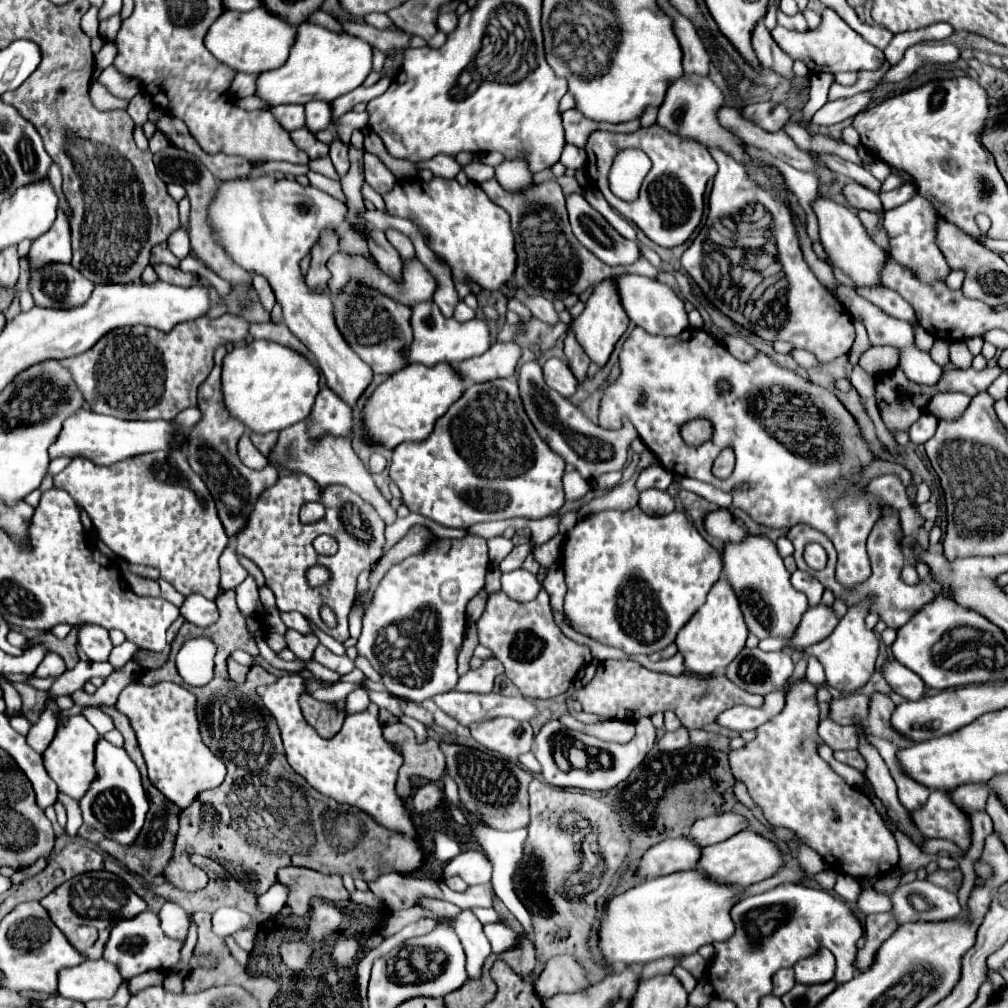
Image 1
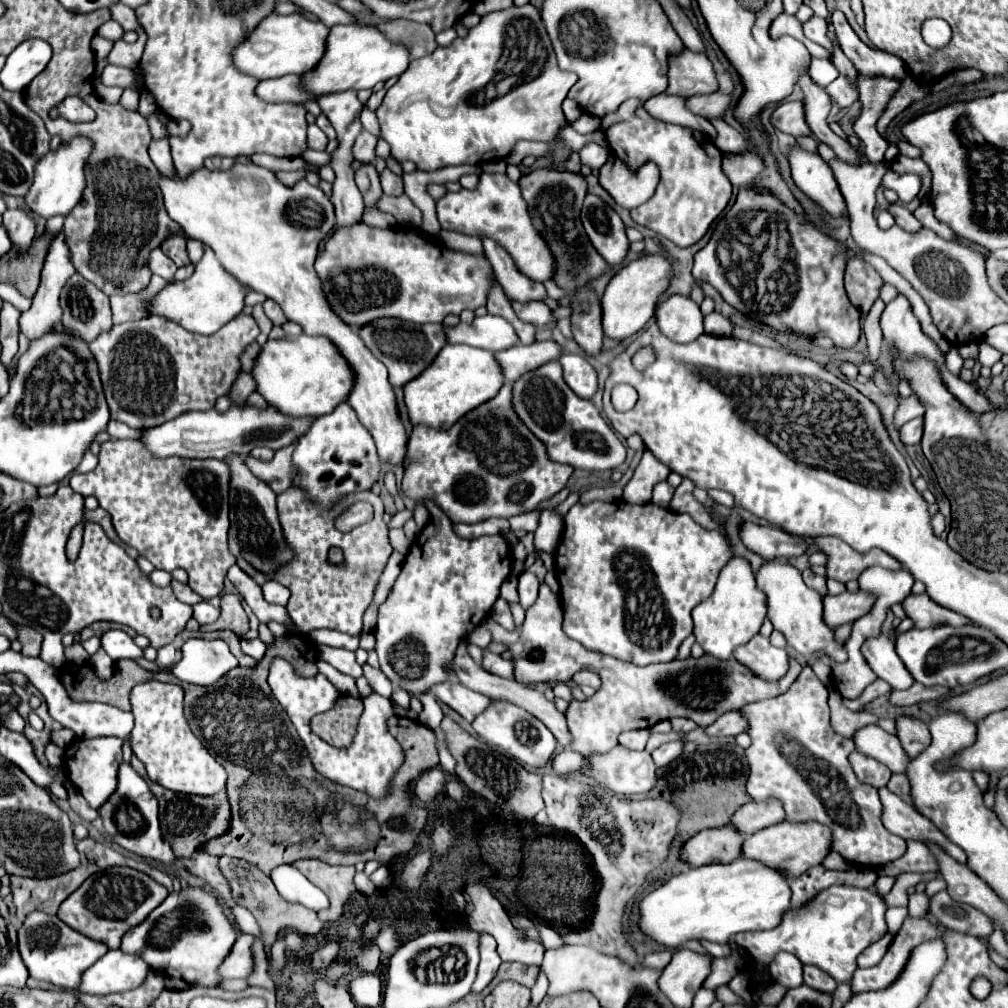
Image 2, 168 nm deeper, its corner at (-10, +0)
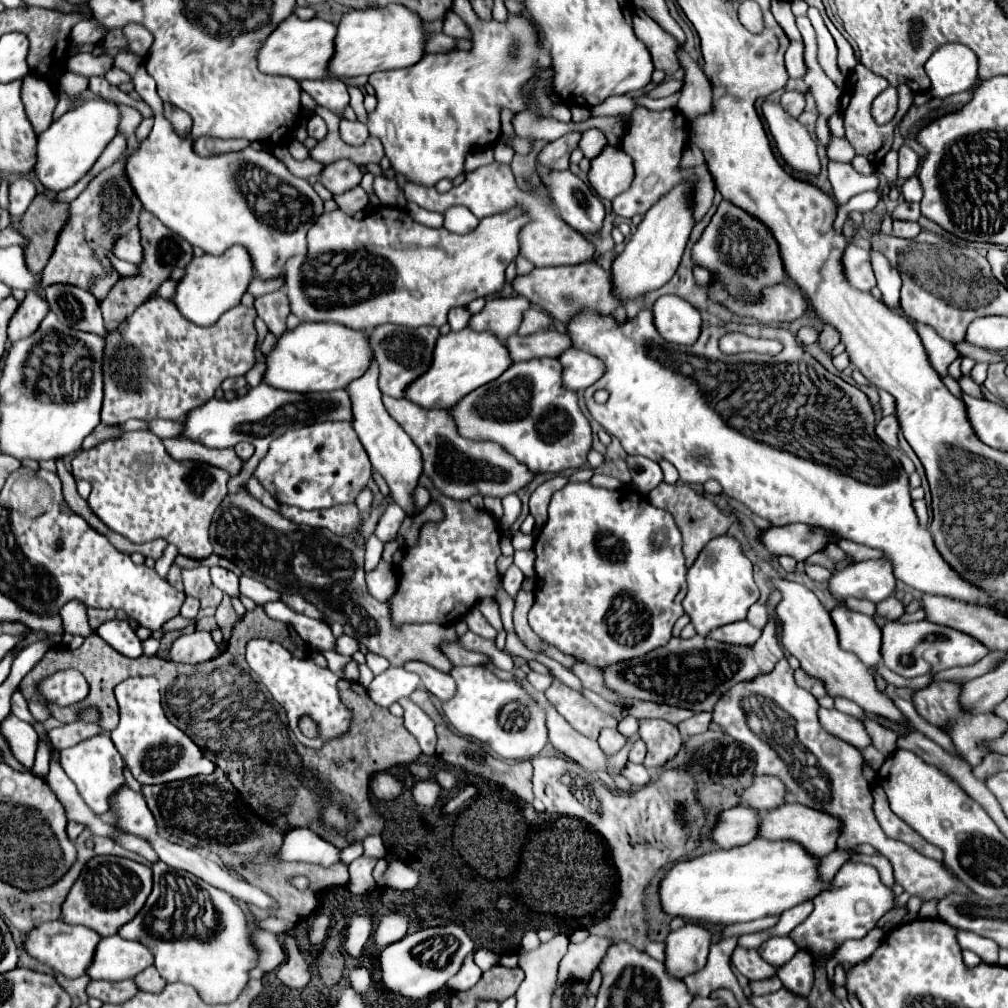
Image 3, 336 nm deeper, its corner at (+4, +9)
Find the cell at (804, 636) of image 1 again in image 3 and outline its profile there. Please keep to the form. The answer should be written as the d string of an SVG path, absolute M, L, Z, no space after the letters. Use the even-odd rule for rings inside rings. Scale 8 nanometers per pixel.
M880 557L878 561L852 563L846 569L832 575L828 583L830 583L828 591L838 601L858 597L880 603L886 597L890 597L896 589L896 577L886 557Z

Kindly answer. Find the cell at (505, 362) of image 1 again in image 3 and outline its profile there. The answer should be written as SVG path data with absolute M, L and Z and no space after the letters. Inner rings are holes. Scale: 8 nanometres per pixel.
M538 331L528 337L512 335L506 341L514 361L530 361L536 357L560 357L566 349L572 347L572 339L566 333Z

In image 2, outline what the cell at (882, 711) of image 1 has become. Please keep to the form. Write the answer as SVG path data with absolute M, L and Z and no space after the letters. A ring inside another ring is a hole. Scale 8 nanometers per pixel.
M912 716L896 718L896 736L902 742L902 748L906 750L906 754L910 758L916 758L916 754L920 754L924 750L924 746L928 746L928 742L930 742L928 724L924 720L912 718Z

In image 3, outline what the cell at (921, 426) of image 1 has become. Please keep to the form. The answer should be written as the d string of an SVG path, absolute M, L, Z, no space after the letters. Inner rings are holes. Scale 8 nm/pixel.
M894 415L882 417L882 419L878 421L878 425L876 425L876 435L878 435L886 445L890 445L890 447L894 447L894 449L898 449L898 431L900 431L900 425L898 425L898 421L896 421Z

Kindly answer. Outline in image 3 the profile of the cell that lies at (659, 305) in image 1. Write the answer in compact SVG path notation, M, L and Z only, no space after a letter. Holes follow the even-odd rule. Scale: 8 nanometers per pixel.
M664 295L656 301L654 323L658 333L676 345L692 345L702 331L700 313L676 295Z

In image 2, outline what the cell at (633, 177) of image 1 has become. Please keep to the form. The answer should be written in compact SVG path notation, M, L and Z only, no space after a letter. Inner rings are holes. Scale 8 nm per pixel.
M611 154L606 164L599 170L600 185L622 208L636 208L648 198L652 198L660 180L656 164L648 162L638 172L630 172L626 166L621 170L622 161Z

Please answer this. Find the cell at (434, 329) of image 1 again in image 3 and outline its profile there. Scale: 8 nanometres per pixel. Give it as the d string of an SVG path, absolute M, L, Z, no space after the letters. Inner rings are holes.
M490 297L486 307L472 315L470 327L476 331L490 331L500 339L514 335L522 323L522 313L530 307L526 297Z

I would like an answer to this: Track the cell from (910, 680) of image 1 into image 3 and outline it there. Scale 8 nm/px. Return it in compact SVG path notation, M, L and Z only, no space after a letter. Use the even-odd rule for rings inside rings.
M838 605L830 611L834 627L838 631L840 647L852 651L860 657L866 667L874 667L882 661L880 655L880 627L876 621L864 613L852 611L844 605Z

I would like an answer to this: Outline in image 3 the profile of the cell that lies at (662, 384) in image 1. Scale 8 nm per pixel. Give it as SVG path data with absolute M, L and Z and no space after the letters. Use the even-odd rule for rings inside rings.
M582 309L578 311L566 325L568 333L570 333L570 339L574 343L574 347L586 351L586 353L592 353L594 357L602 359L604 365L606 365L606 373L602 375L600 381L596 381L594 385L590 385L584 393L584 399L586 399L586 405L588 405L588 411L590 415L614 437L620 439L622 447L626 449L628 455L642 455L642 457L648 457L652 461L660 461L660 459L666 459L670 461L678 473L680 473L680 479L684 483L706 483L708 479L716 479L720 485L722 485L723 493L744 503L750 511L754 511L756 515L768 519L772 525L788 525L788 523L806 523L806 525L814 525L814 527L826 527L830 531L834 531L838 537L844 537L844 539L852 539L856 543L862 543L862 545L868 545L868 547L874 547L874 549L882 549L886 557L892 559L892 565L894 565L894 575L904 581L906 585L910 585L914 591L918 593L930 593L930 595L944 595L944 597L952 597L952 599L958 599L958 601L972 601L972 603L982 603L982 605L1000 605L1002 601L994 601L986 591L982 589L976 589L974 585L970 585L968 581L964 581L944 559L942 555L936 551L934 547L934 541L932 541L932 535L928 529L922 529L918 525L918 517L914 513L914 507L912 507L912 499L910 499L910 487L908 487L908 475L906 471L902 469L902 463L898 459L898 453L896 449L888 447L876 433L874 433L874 427L876 427L876 417L874 417L874 411L872 411L872 405L868 401L868 397L854 385L848 385L844 379L828 373L810 353L806 353L800 343L796 341L796 337L786 331L786 329L776 329L776 327L766 327L766 325L740 325L740 323L728 323L728 325L714 325L714 327L706 327L702 329L702 335L700 339L694 343L694 345L674 345L674 343L668 343L660 337L660 333L656 331L654 327L654 321L652 321L652 311L640 311L634 319L630 321L624 321L624 323L618 323L612 315L600 315L596 311L590 311L590 309ZM730 331L740 331L740 333L746 333L746 335L752 335L752 337L768 337L768 339L778 339L784 343L784 349L770 357L770 355L758 355L758 353L740 353L740 355L724 355L718 345L716 345L716 337L722 337ZM598 389L606 389L610 393L610 399L604 403L604 405L598 405L594 401L594 393Z

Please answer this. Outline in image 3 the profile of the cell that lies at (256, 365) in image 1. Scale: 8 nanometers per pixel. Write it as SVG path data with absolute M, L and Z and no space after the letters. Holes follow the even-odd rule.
M300 323L296 329L286 331L276 349L268 355L268 369L264 381L276 389L312 393L346 389L354 379L362 377L370 367L374 353L366 331L354 331L338 323Z

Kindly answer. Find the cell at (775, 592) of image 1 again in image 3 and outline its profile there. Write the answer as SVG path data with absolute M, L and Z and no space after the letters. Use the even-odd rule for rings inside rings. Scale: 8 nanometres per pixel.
M774 579L772 583L782 593L782 601L776 607L776 617L782 623L782 643L784 643L784 649L790 651L790 655L794 655L800 661L800 669L806 675L820 679L830 697L850 699L850 701L858 703L866 713L874 713L892 723L910 727L910 721L894 705L894 701L888 697L888 693L880 691L876 687L874 677L870 675L868 667L854 653L844 651L838 645L836 627L832 625L830 613L822 607L818 597L810 589L806 589L800 583L794 583L794 581Z

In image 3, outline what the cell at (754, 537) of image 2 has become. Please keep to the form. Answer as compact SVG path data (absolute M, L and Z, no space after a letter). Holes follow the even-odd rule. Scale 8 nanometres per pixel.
M796 523L762 531L762 541L774 555L792 555L796 561L806 561L828 543L836 543L836 537L828 529Z

